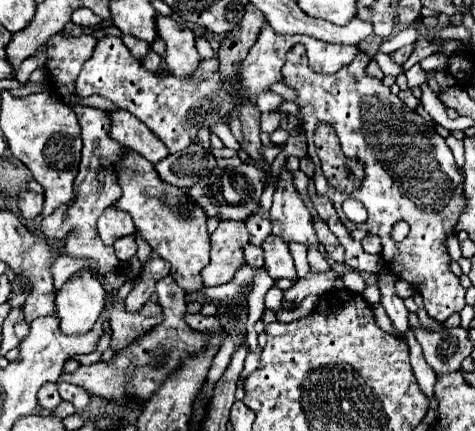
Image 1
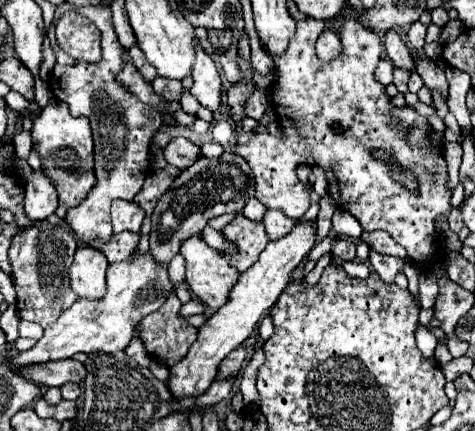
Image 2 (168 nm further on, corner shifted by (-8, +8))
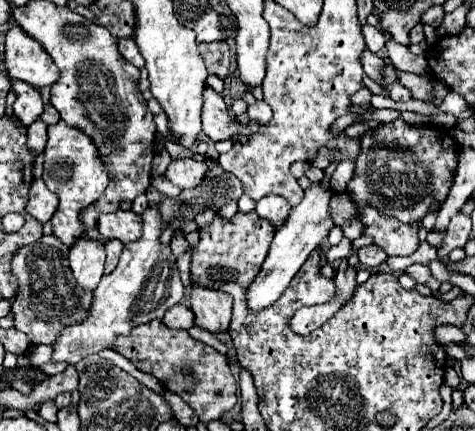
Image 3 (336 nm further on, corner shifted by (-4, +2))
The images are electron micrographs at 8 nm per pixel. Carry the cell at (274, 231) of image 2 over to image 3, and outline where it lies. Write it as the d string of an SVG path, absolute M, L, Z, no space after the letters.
M264 196L256 204L256 212L260 214L260 218L268 218L276 228L280 228L290 212L290 204L280 196Z

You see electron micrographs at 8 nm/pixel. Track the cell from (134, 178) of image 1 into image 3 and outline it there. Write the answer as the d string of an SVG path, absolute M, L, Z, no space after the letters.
M192 286L192 312L194 324L216 334L228 332L232 320L232 296L224 292L206 290L202 286Z

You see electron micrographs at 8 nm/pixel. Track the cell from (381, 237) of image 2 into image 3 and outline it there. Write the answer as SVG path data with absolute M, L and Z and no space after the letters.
M414 264L414 266L410 266L410 268L406 268L406 274L410 274L416 282L420 282L420 284L426 284L432 292L436 292L438 288L440 288L440 282L432 276L432 272L430 272L430 268L428 266L424 266L424 264Z

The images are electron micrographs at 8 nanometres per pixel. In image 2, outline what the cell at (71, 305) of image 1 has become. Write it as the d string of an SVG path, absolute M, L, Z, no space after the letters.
M90 246L78 248L70 266L70 286L78 298L102 300L106 294L108 260L100 250Z

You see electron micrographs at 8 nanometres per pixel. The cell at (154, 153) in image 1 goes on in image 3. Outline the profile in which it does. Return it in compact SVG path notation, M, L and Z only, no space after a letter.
M182 158L182 160L172 160L172 164L166 170L166 176L172 184L180 186L182 190L196 188L208 172L208 166L204 162L198 162L194 158Z

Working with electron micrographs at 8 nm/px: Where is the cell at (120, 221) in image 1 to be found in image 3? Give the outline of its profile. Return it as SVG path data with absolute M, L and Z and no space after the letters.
M118 210L98 218L98 230L104 238L118 238L128 244L142 236L142 218L132 210Z

